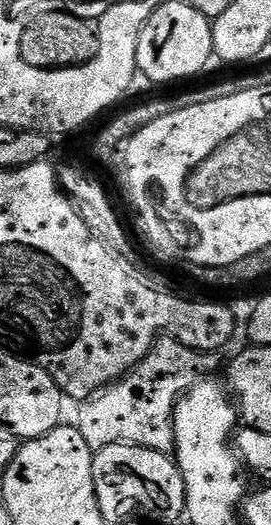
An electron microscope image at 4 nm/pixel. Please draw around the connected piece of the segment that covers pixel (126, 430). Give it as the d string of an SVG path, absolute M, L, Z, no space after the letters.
M160 337L141 364L80 405L77 425L85 444L93 452L110 446L140 446L170 455L175 448L175 406L206 375L207 362L208 355L190 350L176 338Z

